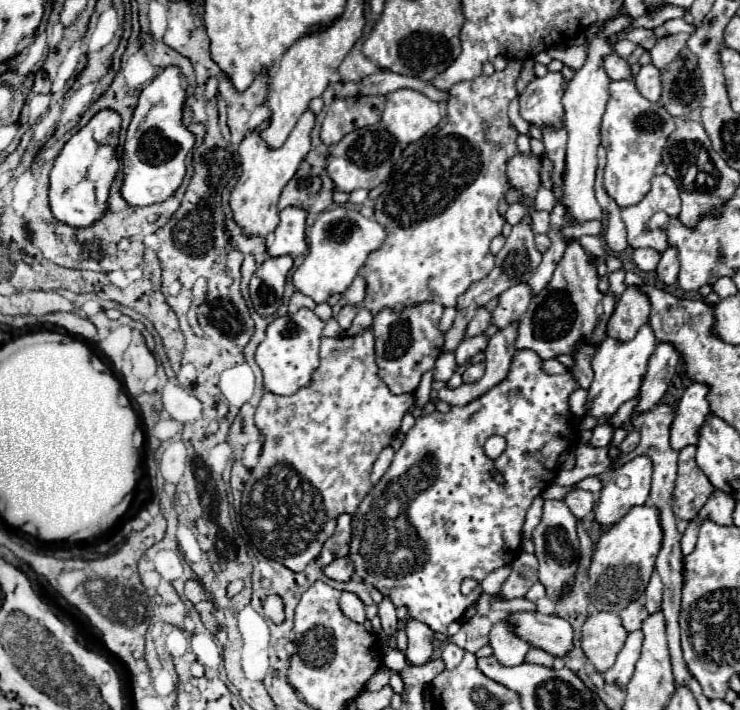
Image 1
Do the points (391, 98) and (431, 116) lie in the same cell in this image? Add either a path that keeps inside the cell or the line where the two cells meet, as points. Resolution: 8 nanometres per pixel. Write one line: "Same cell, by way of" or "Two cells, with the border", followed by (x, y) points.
Same cell, by way of (422, 111)

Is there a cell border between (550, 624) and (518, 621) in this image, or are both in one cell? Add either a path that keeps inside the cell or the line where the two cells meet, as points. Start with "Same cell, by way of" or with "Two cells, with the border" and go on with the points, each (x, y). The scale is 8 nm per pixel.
Same cell, by way of (529, 626)

